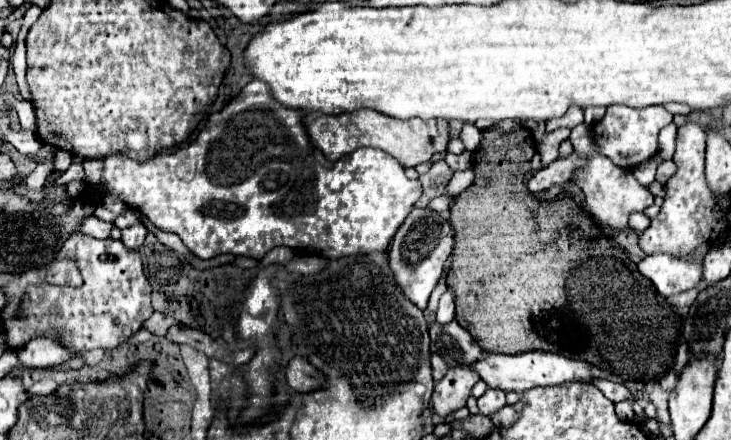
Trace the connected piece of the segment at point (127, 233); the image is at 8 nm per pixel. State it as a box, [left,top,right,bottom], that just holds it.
[122,223,146,249]

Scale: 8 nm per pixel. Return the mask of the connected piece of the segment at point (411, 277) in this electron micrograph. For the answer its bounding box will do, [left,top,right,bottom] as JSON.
[388,209,454,309]

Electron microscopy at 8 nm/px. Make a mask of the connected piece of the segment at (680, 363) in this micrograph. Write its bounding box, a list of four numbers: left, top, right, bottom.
[673,343,689,375]

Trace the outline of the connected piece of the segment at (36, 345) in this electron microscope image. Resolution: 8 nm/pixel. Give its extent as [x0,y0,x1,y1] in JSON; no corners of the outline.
[16,331,76,369]

